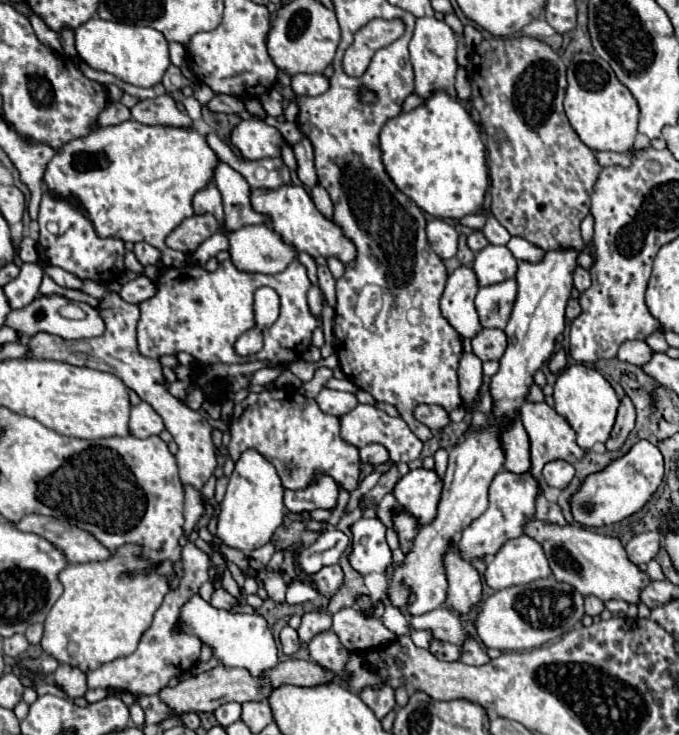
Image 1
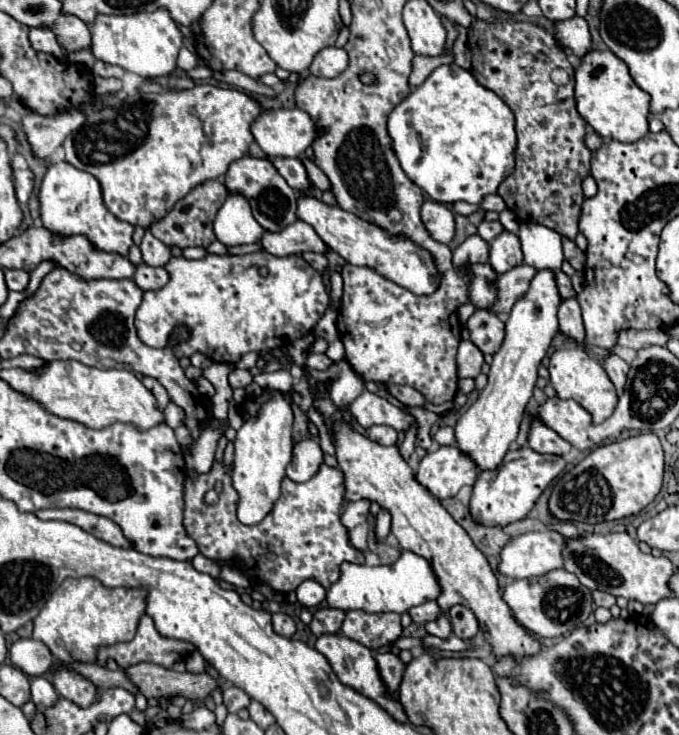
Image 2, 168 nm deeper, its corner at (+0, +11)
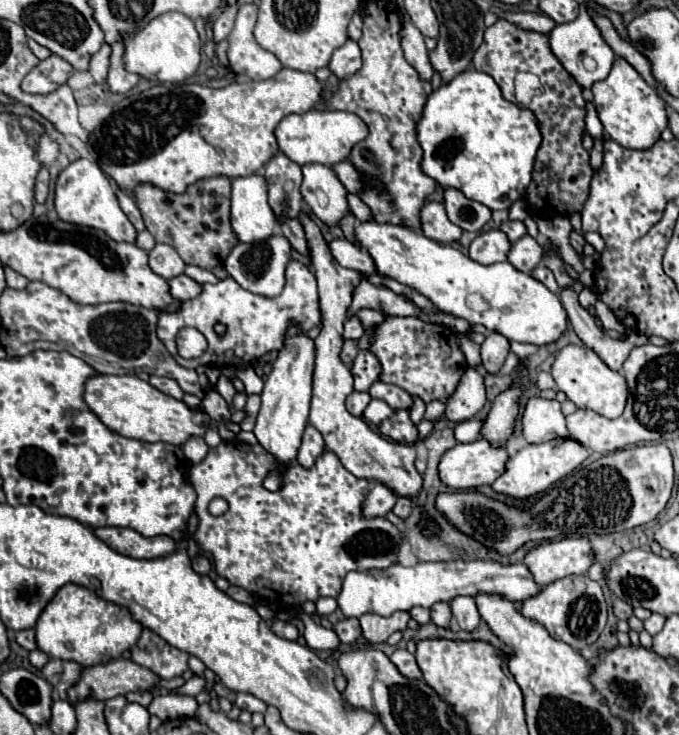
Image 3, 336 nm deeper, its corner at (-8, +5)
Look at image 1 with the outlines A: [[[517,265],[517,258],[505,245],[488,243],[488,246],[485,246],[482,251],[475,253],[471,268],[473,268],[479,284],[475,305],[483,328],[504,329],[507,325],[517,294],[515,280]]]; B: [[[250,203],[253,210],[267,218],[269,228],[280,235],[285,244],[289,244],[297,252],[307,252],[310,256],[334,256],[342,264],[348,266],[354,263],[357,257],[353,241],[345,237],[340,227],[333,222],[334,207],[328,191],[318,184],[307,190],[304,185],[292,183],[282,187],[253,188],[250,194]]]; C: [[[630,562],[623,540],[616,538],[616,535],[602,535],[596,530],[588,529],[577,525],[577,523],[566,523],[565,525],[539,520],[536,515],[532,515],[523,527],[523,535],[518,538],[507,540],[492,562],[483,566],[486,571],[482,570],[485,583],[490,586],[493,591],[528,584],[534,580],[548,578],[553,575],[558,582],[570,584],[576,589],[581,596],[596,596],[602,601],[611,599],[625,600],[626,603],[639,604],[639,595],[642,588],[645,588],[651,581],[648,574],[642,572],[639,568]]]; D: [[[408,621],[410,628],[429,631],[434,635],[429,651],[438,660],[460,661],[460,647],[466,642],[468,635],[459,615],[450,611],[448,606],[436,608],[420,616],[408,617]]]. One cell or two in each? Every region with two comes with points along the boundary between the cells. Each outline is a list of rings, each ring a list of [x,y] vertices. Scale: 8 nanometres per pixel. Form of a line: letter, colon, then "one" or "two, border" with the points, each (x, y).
A: two, border (514, 279), (508, 278), (497, 283), (479, 287)
B: two, border (309, 190), (308, 193), (315, 207), (332, 221)
C: two, border (523, 535), (531, 536), (541, 546), (552, 574)
D: two, border (434, 639), (454, 643), (459, 647)

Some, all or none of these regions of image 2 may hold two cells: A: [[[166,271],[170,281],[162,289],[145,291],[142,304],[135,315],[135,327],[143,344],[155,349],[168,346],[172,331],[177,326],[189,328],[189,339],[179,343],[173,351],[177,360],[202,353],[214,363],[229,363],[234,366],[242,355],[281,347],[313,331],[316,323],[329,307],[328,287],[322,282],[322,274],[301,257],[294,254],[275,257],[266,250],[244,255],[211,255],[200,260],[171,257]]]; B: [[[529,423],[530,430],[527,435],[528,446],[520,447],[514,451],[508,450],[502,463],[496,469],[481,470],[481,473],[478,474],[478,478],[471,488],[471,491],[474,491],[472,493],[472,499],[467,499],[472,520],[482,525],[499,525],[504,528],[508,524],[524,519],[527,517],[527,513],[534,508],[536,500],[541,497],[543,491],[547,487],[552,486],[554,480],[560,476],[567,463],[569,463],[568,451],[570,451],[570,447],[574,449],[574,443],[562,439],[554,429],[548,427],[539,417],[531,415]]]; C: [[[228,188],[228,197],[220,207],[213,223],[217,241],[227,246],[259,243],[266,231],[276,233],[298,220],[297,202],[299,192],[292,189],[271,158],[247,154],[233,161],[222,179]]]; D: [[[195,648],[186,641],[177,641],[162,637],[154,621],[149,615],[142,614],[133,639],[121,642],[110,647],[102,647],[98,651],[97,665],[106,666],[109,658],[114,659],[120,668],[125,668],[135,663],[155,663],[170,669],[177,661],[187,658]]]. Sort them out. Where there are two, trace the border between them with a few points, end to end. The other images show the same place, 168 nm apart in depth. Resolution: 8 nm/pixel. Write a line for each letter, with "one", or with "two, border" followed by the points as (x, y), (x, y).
A: one
B: two, border (528, 446), (540, 453), (560, 454), (567, 457)
C: two, border (229, 192), (239, 191), (246, 198), (253, 217), (265, 231)
D: one

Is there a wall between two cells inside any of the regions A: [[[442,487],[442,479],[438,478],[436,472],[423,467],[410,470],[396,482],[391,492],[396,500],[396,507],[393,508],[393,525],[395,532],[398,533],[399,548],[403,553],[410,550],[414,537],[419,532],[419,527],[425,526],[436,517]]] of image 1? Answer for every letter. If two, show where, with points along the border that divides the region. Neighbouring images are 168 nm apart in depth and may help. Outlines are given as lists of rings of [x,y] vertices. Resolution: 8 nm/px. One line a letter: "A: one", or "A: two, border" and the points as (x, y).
A: two, border (396, 508), (408, 512), (419, 526)

